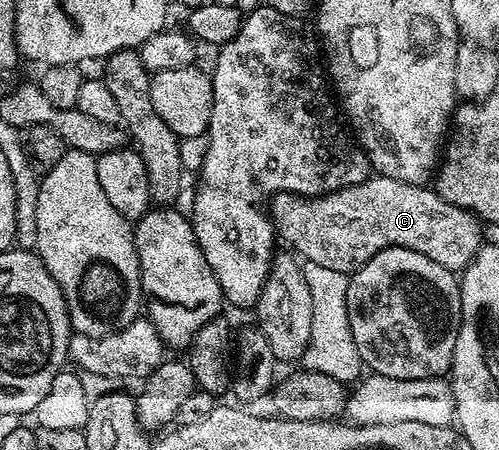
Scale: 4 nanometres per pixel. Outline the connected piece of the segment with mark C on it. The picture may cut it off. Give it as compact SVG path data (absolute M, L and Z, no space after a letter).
M375 174L363 183L324 195L296 195L281 191L268 203L274 230L291 243L303 260L328 269L353 273L389 247L407 247L432 257L444 269L461 273L483 246L483 224L478 216L444 201L426 185L396 181Z

